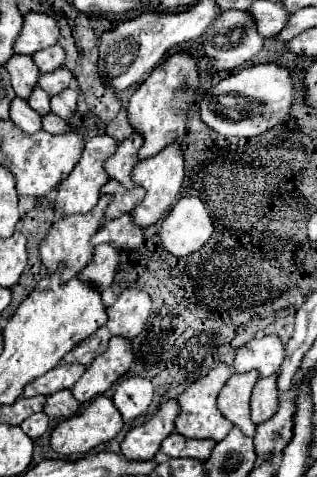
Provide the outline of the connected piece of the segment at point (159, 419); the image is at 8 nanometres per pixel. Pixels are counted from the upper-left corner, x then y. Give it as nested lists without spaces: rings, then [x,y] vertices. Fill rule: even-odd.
[[[167,400],[151,420],[127,432],[125,440],[121,442],[121,454],[127,460],[151,460],[161,442],[175,430],[177,414],[177,400]]]

